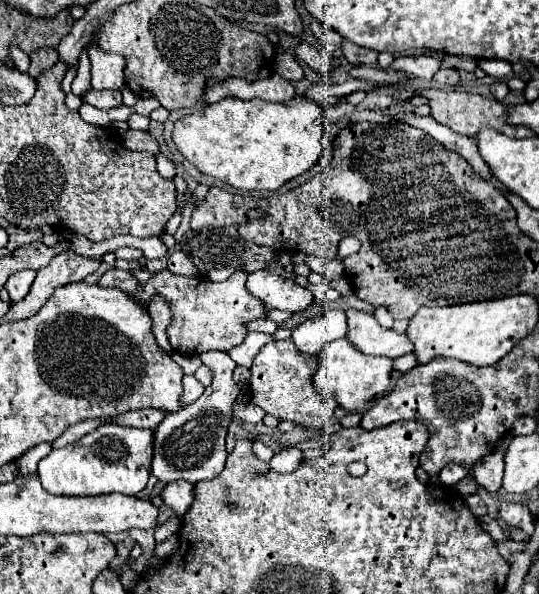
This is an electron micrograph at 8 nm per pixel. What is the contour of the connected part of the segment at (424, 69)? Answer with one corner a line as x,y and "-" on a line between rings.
398,56
390,68
394,70
402,70
406,74
412,74
416,78
424,78
424,80
432,80
432,76
440,70
442,62
432,58
432,56

